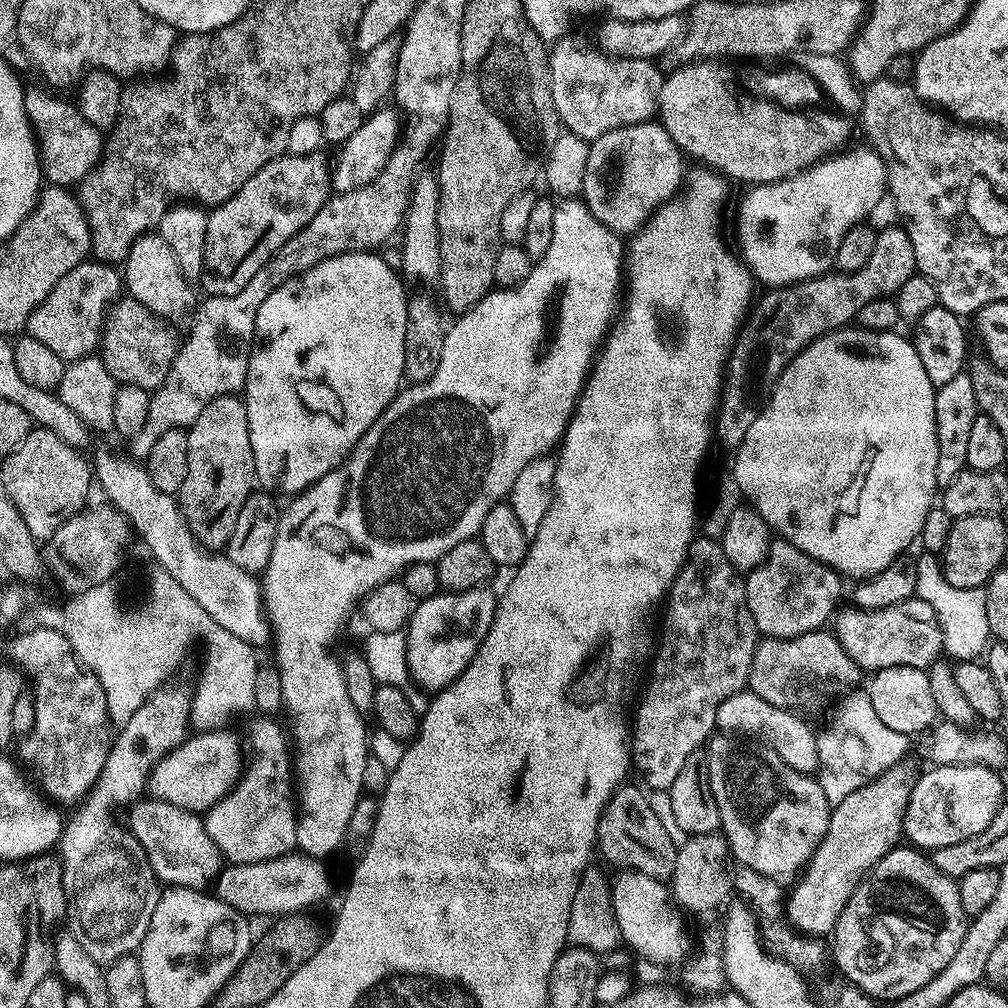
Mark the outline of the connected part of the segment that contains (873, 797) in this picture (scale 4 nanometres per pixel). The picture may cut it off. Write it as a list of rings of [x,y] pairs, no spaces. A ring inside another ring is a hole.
[[[904,762],[898,763],[892,770],[884,773],[871,784],[864,784],[858,790],[839,797],[838,803],[833,807],[830,826],[822,842],[817,846],[816,853],[812,855],[804,871],[791,885],[792,893],[789,896],[787,893],[786,896],[786,920],[797,933],[811,938],[824,938],[833,932],[846,902],[852,897],[860,881],[887,852],[897,847],[899,840],[896,839],[901,839],[902,836],[904,810],[908,805],[913,786],[913,781],[908,780],[906,765],[907,763]]]

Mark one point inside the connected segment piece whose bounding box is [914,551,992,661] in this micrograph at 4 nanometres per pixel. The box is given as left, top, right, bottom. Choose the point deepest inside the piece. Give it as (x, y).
(961, 611)

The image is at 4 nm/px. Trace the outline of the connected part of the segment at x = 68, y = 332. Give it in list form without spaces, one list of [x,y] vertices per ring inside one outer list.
[[[85,262],[74,266],[54,290],[32,311],[28,319],[27,335],[54,350],[66,362],[91,356],[102,343],[104,323],[110,305],[121,295],[122,276],[113,265],[103,262]]]

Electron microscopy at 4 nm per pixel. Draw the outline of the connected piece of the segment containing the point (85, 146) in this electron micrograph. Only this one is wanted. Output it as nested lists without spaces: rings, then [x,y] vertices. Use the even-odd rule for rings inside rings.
[[[29,87],[25,91],[24,109],[38,139],[42,176],[49,185],[71,189],[73,186],[79,186],[88,177],[94,164],[92,136],[100,136],[102,130],[86,122],[86,118],[82,118],[79,107],[73,101],[71,104],[70,101],[60,97],[63,95],[53,94],[43,87],[40,88]],[[51,94],[56,96],[51,96]]]

